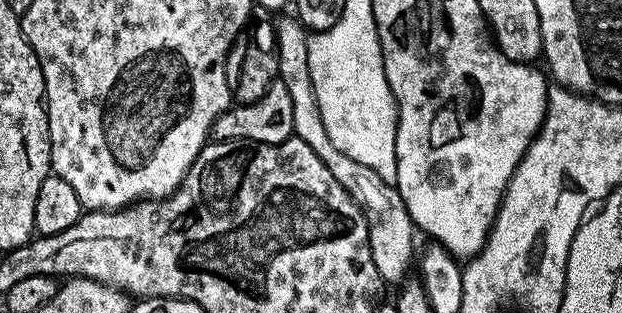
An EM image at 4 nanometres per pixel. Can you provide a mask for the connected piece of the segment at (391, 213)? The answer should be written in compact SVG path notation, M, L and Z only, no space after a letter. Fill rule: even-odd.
M291 16L284 17L274 25L274 52L278 59L280 72L278 79L290 91L290 103L294 103L294 134L330 167L330 175L342 183L342 187L355 199L364 218L368 220L370 235L370 255L374 255L374 267L378 267L378 275L385 286L399 286L409 276L408 268L413 268L412 244L418 238L418 230L412 224L412 216L401 199L395 185L387 185L370 167L362 167L362 163L354 163L334 143L330 143L330 135L326 135L326 123L322 123L322 111L318 111L318 99L314 95L314 83L310 79L310 63L308 62L308 39L299 20ZM408 273L408 274L407 274Z

